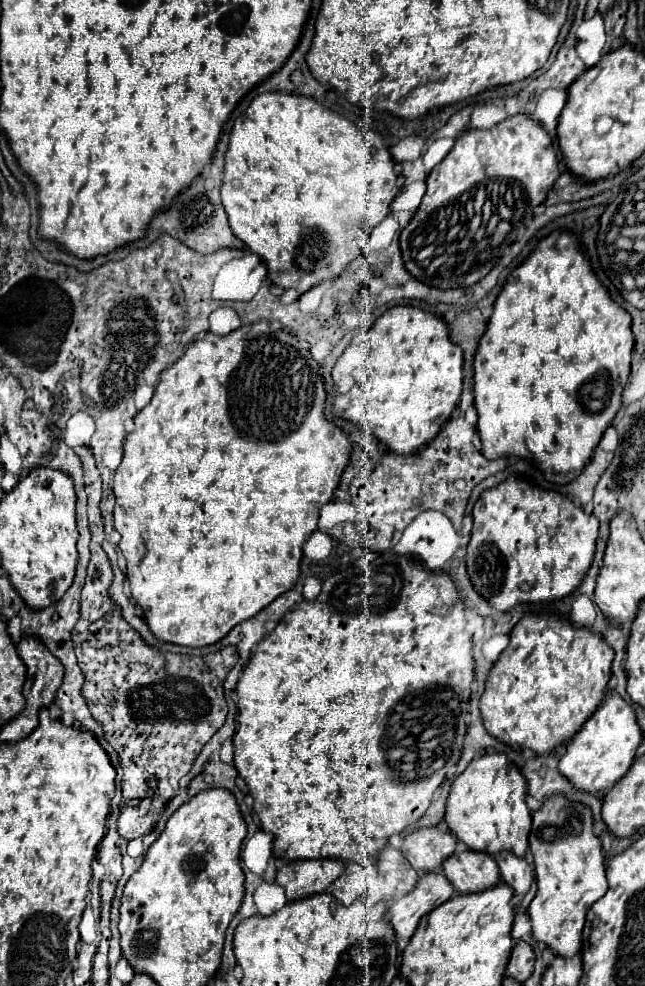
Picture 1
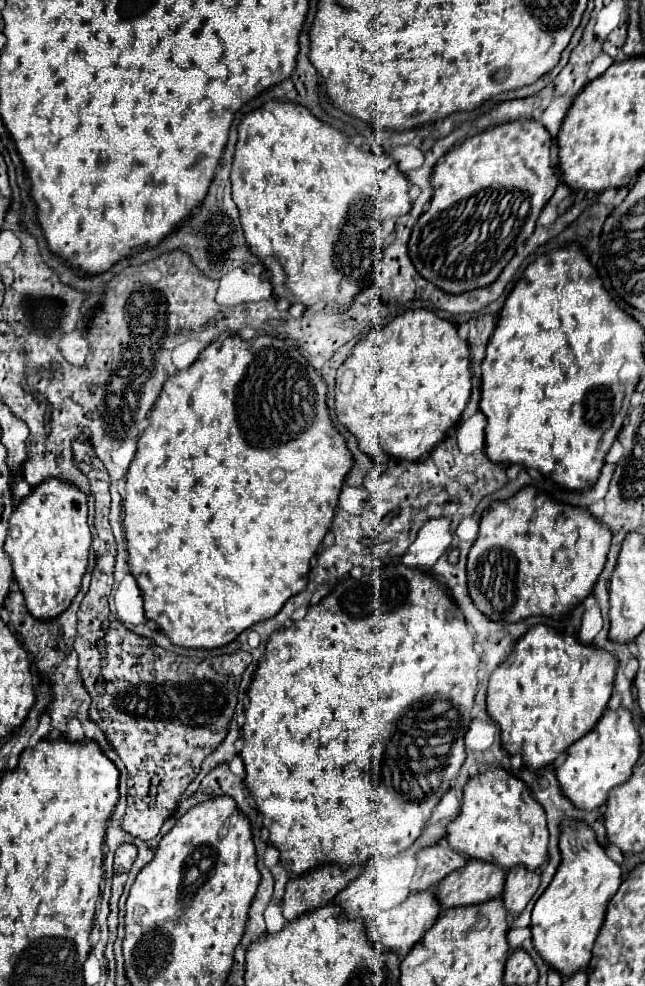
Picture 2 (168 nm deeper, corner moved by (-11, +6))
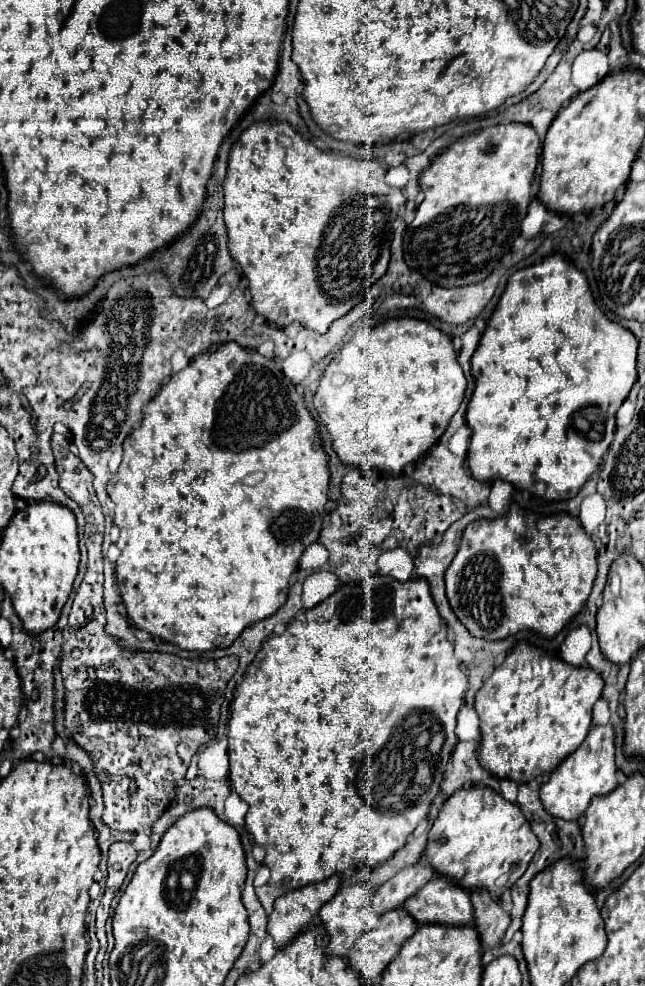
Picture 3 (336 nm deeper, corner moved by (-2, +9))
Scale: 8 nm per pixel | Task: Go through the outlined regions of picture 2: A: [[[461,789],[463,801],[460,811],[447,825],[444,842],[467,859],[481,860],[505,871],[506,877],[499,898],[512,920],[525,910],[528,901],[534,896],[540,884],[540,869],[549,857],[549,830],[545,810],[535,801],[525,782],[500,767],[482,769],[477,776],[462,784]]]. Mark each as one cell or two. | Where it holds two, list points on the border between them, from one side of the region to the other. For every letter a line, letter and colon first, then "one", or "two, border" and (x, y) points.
A: two, border (539, 870), (529, 870), (523, 865), (514, 865), (505, 871)

